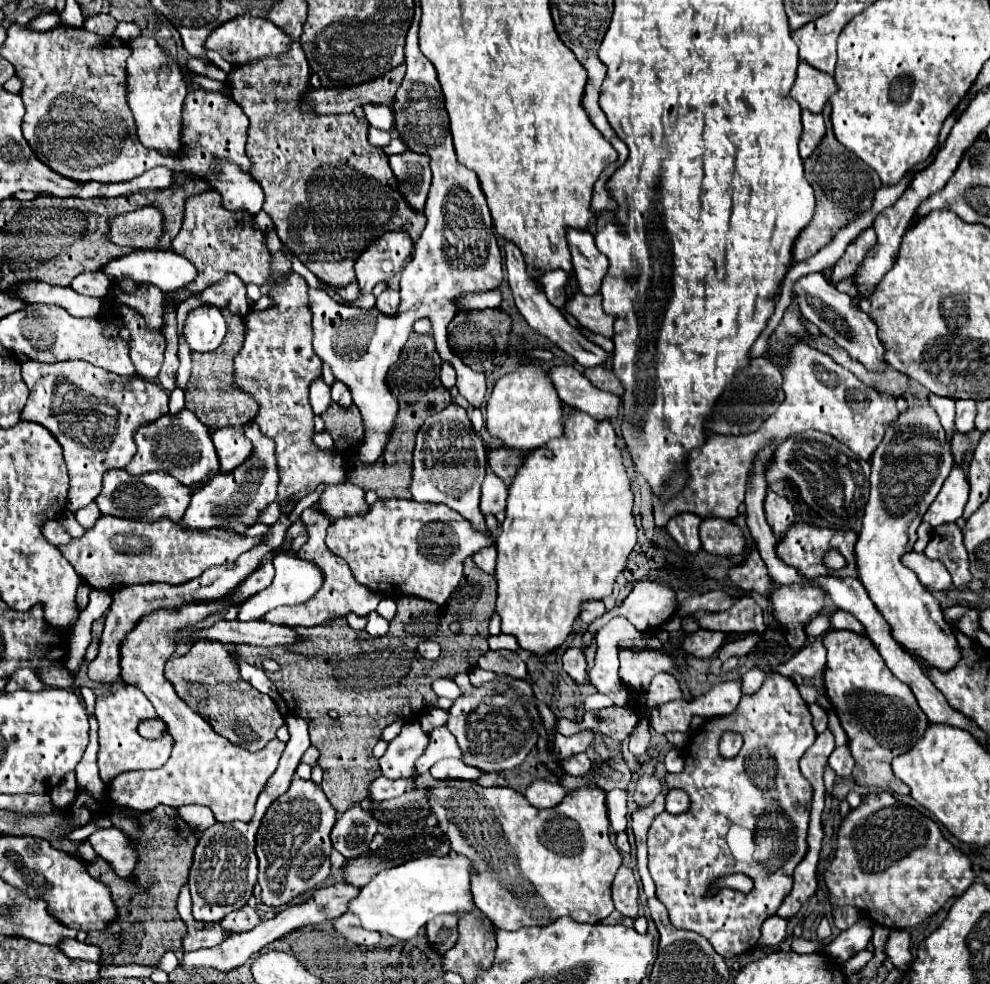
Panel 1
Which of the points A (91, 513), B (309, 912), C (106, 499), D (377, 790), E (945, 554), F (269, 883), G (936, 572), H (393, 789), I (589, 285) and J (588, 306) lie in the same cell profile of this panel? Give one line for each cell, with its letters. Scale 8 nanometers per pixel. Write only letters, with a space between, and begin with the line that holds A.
A
B
C
D H
E
F
G
I
J

